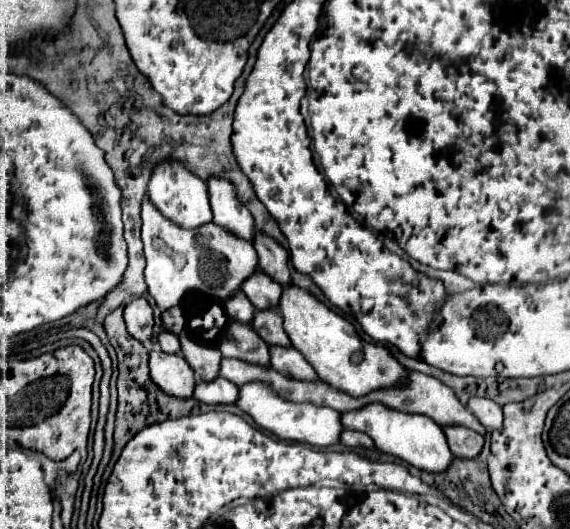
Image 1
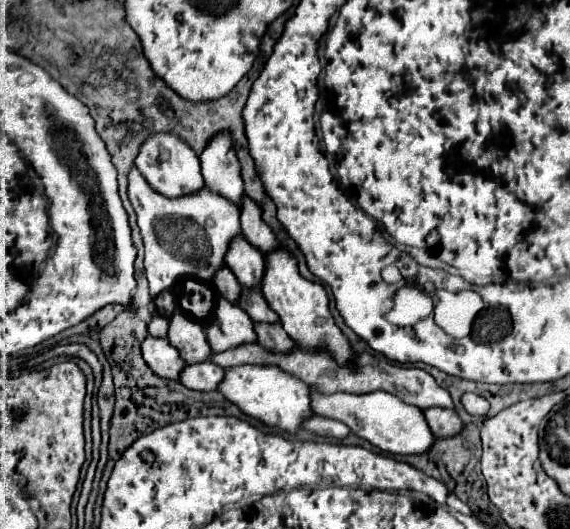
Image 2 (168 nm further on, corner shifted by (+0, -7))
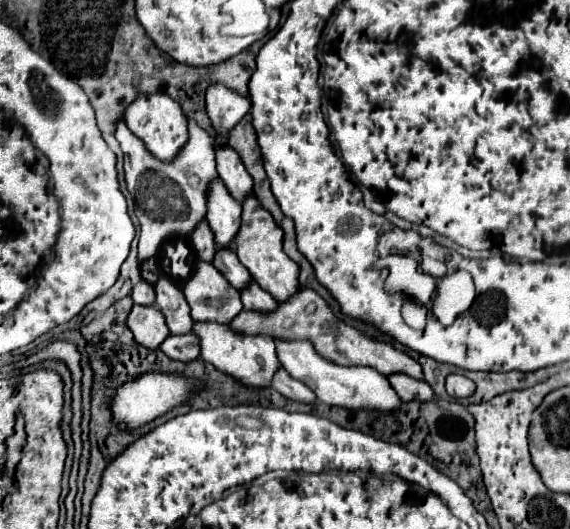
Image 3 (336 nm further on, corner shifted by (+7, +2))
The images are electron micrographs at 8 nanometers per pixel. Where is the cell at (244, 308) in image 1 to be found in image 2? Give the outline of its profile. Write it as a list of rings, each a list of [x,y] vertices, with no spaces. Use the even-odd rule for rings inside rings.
[[[229,268],[217,272],[213,286],[223,298],[229,298],[229,302],[237,302],[237,298],[241,296],[241,284],[237,282],[237,278],[233,278],[233,272]]]

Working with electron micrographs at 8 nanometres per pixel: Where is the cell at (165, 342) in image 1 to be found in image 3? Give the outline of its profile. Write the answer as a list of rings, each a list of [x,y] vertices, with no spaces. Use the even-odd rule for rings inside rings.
[[[138,281],[138,285],[134,285],[132,289],[132,299],[138,305],[152,305],[154,303],[154,287],[148,281]]]

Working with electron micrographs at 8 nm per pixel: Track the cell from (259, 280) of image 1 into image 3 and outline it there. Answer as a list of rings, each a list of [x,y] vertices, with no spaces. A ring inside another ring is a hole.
[[[214,179],[214,185],[210,185],[210,193],[206,193],[206,207],[206,221],[214,231],[216,245],[230,247],[240,229],[242,205],[230,197],[222,179]]]

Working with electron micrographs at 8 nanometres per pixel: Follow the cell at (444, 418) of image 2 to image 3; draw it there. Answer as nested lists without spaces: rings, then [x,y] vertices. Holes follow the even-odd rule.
[[[392,373],[390,377],[386,377],[392,385],[392,389],[398,393],[398,397],[402,401],[432,401],[436,399],[434,391],[430,389],[430,385],[426,385],[426,381],[418,381],[414,377],[406,377],[404,373]]]

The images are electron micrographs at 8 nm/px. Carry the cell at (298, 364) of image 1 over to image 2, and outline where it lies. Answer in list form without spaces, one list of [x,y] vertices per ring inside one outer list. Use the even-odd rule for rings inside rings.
[[[255,324],[255,332],[261,346],[267,350],[281,350],[281,354],[285,354],[285,350],[291,350],[293,346],[293,340],[283,332],[281,324]]]

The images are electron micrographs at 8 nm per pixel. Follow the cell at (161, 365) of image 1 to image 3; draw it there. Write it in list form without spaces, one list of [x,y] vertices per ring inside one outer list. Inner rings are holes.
[[[132,305],[132,311],[128,313],[128,327],[134,333],[134,339],[150,349],[160,347],[160,343],[170,335],[156,305]]]

